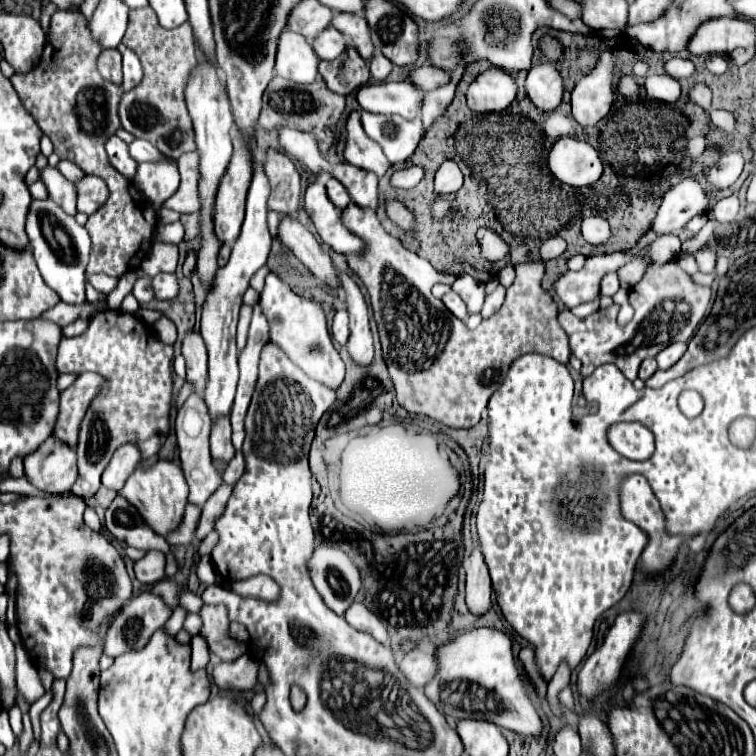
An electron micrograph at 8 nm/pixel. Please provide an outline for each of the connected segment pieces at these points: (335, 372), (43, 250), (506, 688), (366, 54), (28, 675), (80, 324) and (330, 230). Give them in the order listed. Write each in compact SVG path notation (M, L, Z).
M269 274L265 278L265 288L261 292L259 302L271 324L271 342L277 344L291 358L293 364L305 368L311 378L329 386L331 390L337 390L345 376L345 364L331 342L321 304L305 300L291 292L289 286L283 284L277 274Z
M51 198L47 200L31 200L25 232L29 238L31 252L35 256L37 268L49 288L53 288L59 298L67 304L83 304L85 302L85 268L89 262L89 234L77 220L61 210Z
M475 628L435 648L437 674L425 686L425 696L439 712L453 718L487 720L525 736L541 732L541 720L535 712L519 662L513 658L511 640L495 628Z
M335 12L331 26L335 26L341 34L345 34L351 40L351 44L357 48L361 58L365 58L365 62L369 62L369 58L373 56L373 42L371 42L369 26L361 14Z
M17 644L17 688L29 704L45 693L38 669L33 666L33 662L29 662L29 656L21 644Z
M77 319L75 322L62 328L62 334L65 337L75 337L81 335L88 327L88 321Z
M311 182L305 188L303 208L309 214L311 222L315 224L321 240L329 244L335 252L347 254L347 252L363 250L363 242L355 234L349 234L345 226L341 226L341 210L337 210L329 202L325 194L325 186L321 182Z

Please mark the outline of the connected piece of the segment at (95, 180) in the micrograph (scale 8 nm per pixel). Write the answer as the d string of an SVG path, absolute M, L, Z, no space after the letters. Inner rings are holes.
M87 176L83 184L77 184L77 210L93 214L105 204L109 196L107 184L99 176Z

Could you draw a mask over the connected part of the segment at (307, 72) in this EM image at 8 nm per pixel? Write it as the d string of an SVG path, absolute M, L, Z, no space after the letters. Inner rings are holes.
M291 30L281 32L275 56L275 70L281 78L297 84L309 84L317 76L317 64L319 58L301 34L293 34Z

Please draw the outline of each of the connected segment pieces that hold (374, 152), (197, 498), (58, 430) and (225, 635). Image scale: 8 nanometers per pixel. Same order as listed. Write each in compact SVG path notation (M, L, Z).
M351 112L347 122L345 122L343 158L345 158L345 162L349 162L349 164L353 164L357 168L375 172L379 178L391 166L389 160L385 158L381 146L365 134L365 130L361 126L359 112Z
M191 394L187 402L179 408L177 418L175 418L175 434L177 434L177 444L179 444L179 458L181 466L185 472L185 480L189 486L189 502L203 506L207 498L221 486L223 478L213 470L211 466L211 456L209 456L209 428L211 428L211 416L205 406L205 400L199 394Z
M85 372L83 376L77 376L77 380L67 390L61 392L61 412L55 424L55 436L61 438L67 446L77 446L79 424L93 398L101 392L103 384L103 376L95 372Z
M203 606L201 618L201 634L207 636L211 652L217 654L223 662L233 662L241 654L249 652L249 642L239 642L229 634L229 616L225 606Z

